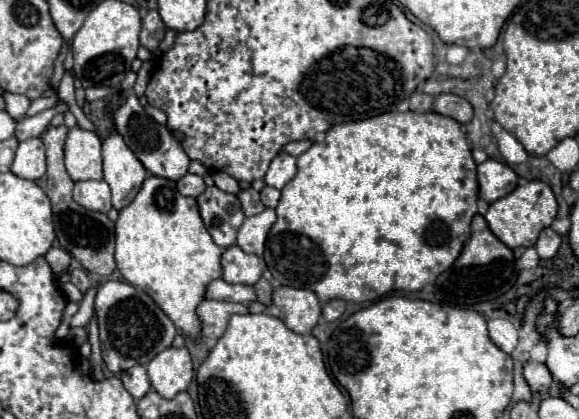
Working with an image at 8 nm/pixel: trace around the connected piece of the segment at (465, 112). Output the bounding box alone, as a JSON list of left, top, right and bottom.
[433,94,473,124]

